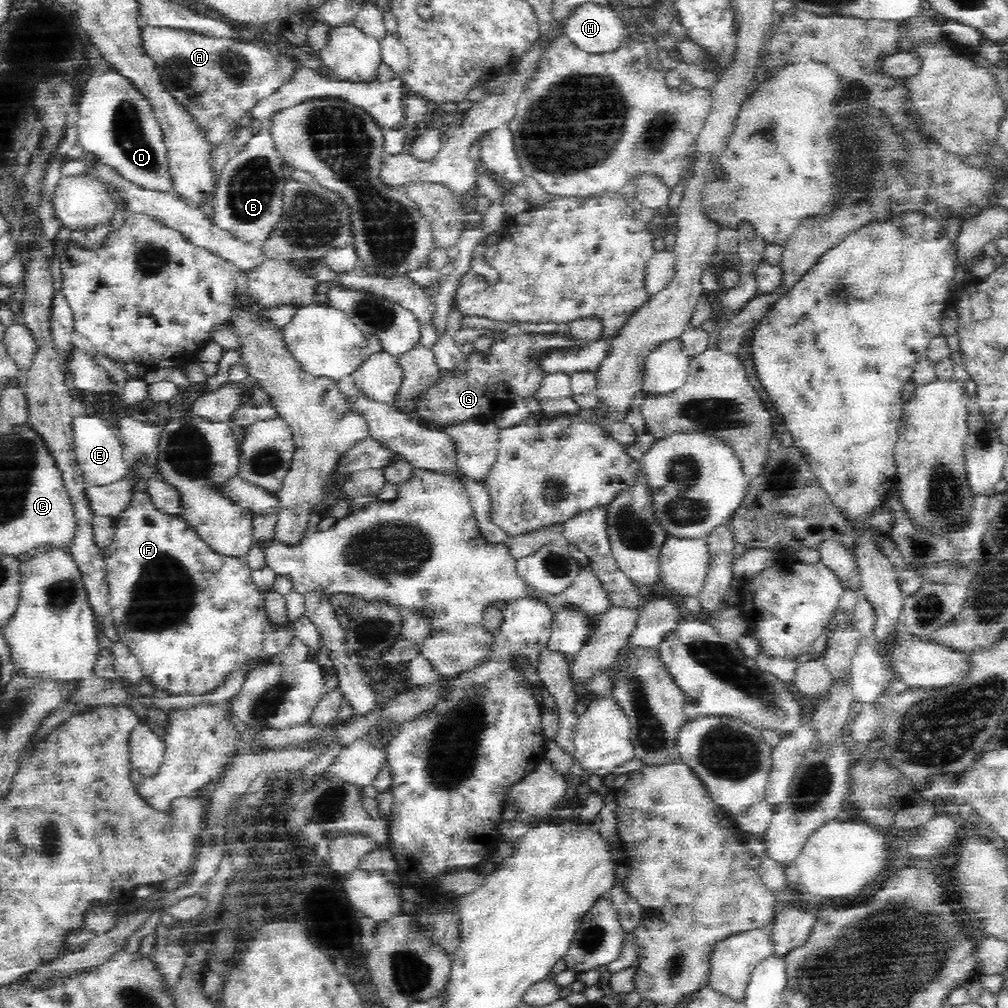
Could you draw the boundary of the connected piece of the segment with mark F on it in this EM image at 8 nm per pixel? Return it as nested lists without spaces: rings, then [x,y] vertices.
[[[136,492],[136,504],[128,508],[128,512],[120,512],[116,517],[116,532],[114,540],[102,549],[104,561],[106,562],[106,582],[108,585],[108,616],[112,617],[120,642],[126,644],[130,652],[138,657],[143,676],[157,689],[167,690],[172,695],[195,694],[201,695],[207,692],[214,692],[220,684],[224,685],[226,677],[236,668],[244,666],[250,658],[256,656],[272,656],[286,650],[295,638],[294,626],[288,620],[286,624],[272,624],[264,606],[264,595],[259,591],[251,577],[252,570],[244,557],[225,556],[214,552],[204,540],[197,534],[196,529],[188,524],[181,515],[171,515],[158,510],[148,492]]]

